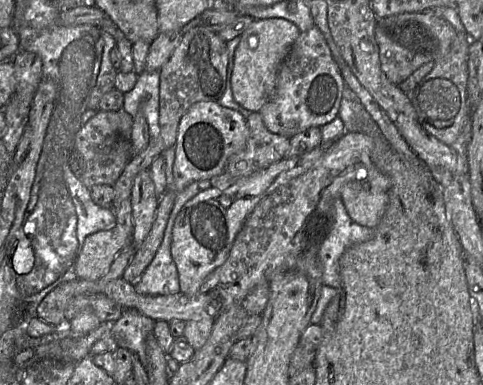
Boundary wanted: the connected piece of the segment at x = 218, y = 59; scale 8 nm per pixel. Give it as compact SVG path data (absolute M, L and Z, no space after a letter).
M199 25L191 28L182 36L169 60L158 71L160 76L158 94L160 134L157 138L150 138L143 151L132 155L113 185L112 206L130 199L136 175L143 170L148 170L157 156L175 144L180 119L193 104L201 101L218 101L225 90L227 65L226 42L216 31Z

